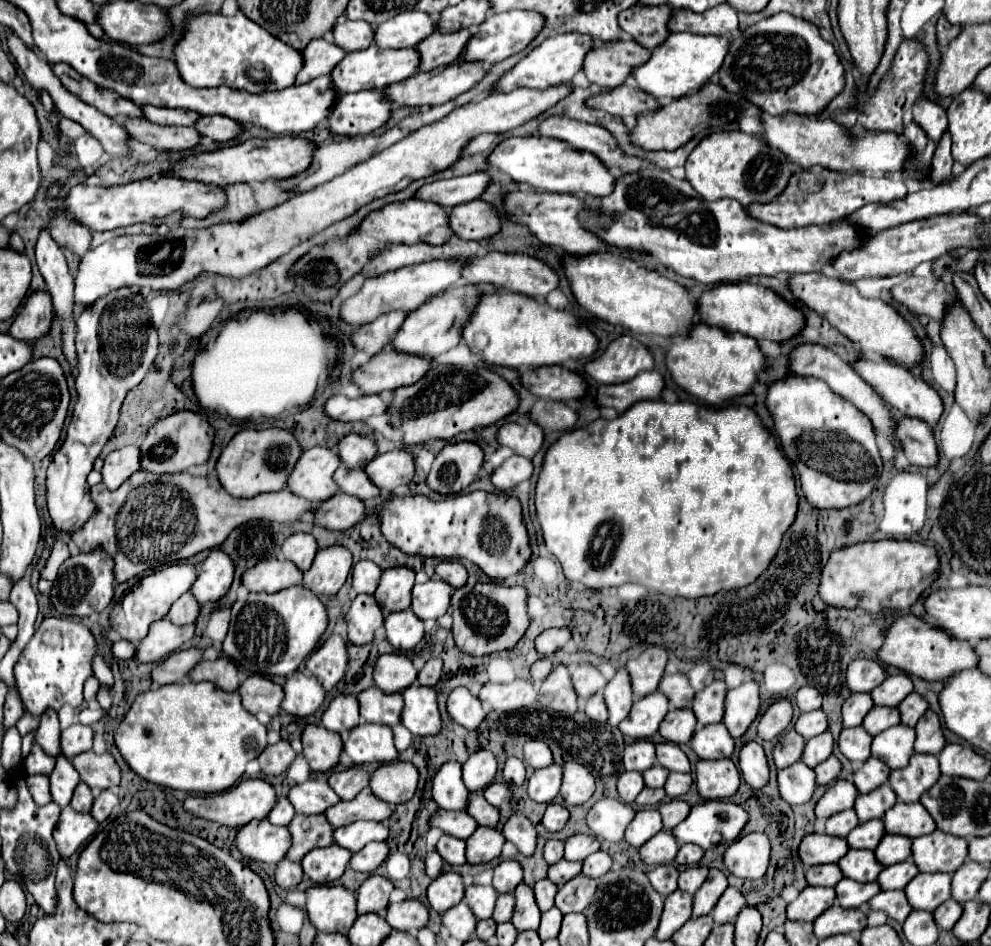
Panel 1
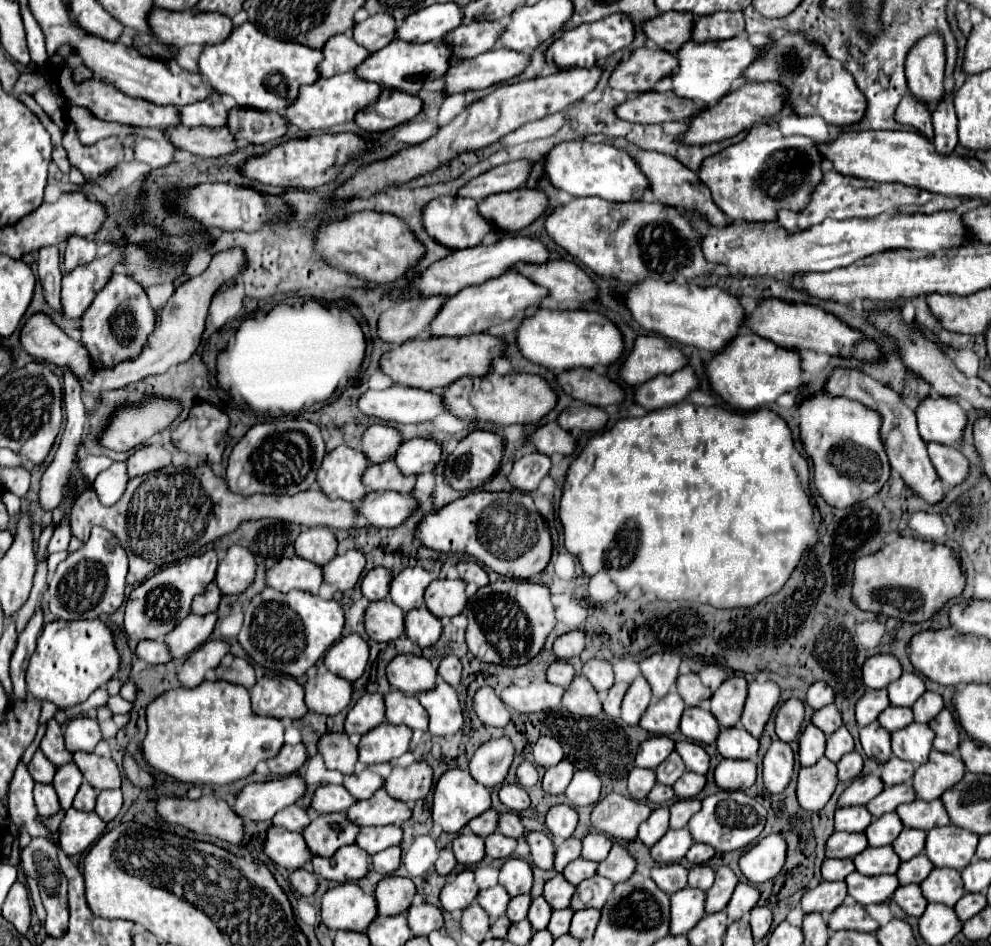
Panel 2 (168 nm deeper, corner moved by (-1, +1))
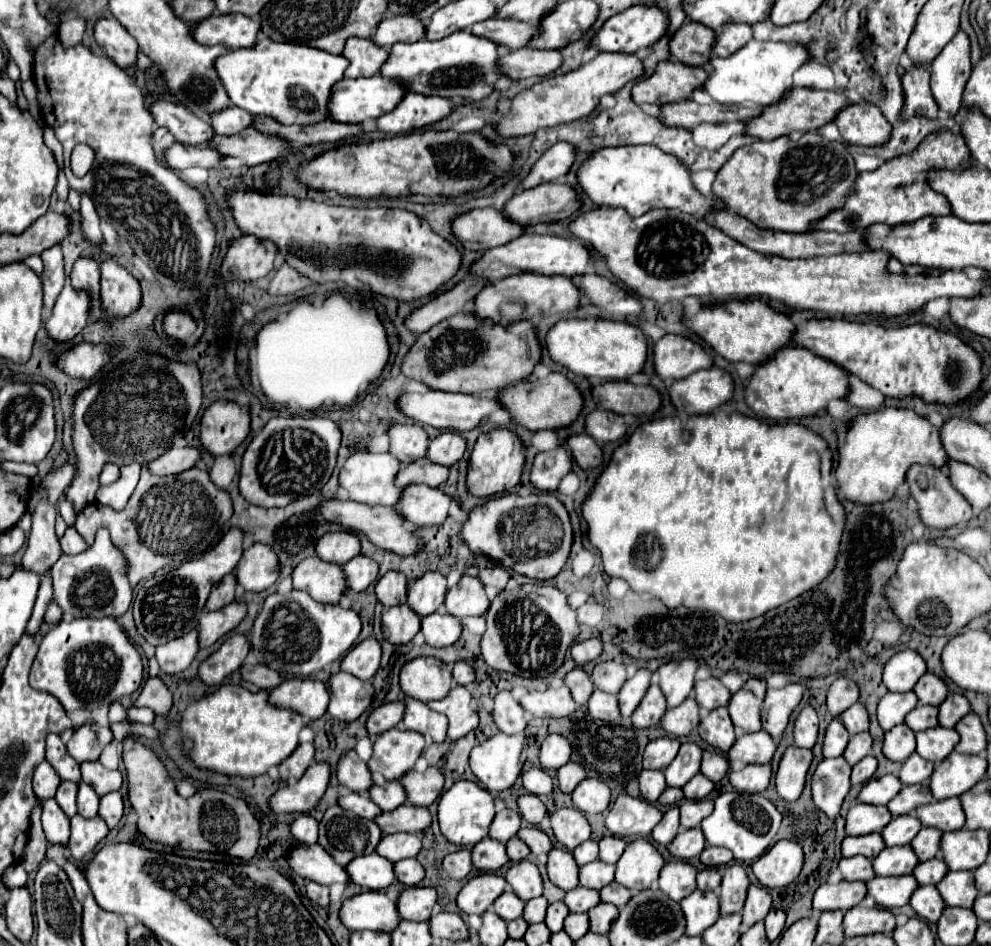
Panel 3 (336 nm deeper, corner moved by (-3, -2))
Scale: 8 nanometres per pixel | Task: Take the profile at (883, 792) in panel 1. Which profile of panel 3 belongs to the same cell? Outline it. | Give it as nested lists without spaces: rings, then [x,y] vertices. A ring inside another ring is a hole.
[[[919,783],[919,785],[907,785],[903,787],[889,803],[887,803],[887,809],[893,817],[899,817],[899,815],[907,815],[907,813],[913,813],[917,807],[921,805],[927,805],[931,803],[933,797],[931,797],[931,791],[927,787],[927,783]]]

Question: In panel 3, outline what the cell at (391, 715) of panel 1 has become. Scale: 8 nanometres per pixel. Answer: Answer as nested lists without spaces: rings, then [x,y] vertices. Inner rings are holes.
[[[405,699],[405,715],[403,725],[409,731],[417,731],[425,737],[431,737],[435,743],[447,739],[447,717],[437,711],[431,711],[423,701]]]

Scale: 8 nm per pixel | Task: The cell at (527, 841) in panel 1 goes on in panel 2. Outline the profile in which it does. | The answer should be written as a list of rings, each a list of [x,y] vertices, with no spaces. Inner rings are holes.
[[[527,832],[525,834],[529,846],[531,846],[531,858],[541,870],[553,870],[553,854],[555,846],[543,832]]]

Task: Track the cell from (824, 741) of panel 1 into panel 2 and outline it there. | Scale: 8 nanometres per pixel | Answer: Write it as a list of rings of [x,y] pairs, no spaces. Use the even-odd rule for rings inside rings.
[[[843,726],[839,728],[835,734],[831,734],[827,738],[827,748],[825,748],[825,756],[831,758],[833,762],[839,762],[843,754],[851,752],[855,748],[855,738],[851,736],[851,732]]]

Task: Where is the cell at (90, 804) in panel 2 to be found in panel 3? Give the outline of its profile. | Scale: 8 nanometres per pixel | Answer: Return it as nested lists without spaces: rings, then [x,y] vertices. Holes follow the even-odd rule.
[[[79,783],[77,813],[83,817],[95,817],[97,811],[99,811],[99,795],[87,783]]]

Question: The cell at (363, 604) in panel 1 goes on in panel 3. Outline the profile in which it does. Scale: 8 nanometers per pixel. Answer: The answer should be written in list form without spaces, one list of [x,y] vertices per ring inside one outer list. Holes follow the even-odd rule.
[[[397,605],[391,607],[383,619],[381,619],[381,627],[385,633],[385,639],[393,645],[401,645],[401,643],[409,643],[413,639],[413,635],[419,631],[419,621],[421,617],[417,613],[413,613],[407,605]]]

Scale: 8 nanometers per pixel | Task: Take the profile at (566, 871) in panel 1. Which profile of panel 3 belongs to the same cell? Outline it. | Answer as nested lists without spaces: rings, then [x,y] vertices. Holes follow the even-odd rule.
[[[593,861],[579,867],[579,885],[587,889],[601,889],[603,885],[611,883],[615,875],[615,865],[607,865],[603,861]]]

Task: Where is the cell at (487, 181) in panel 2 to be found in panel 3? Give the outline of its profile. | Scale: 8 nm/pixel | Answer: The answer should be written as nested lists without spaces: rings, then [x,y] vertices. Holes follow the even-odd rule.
[[[565,141],[555,143],[551,149],[547,149],[537,159],[537,163],[531,167],[529,175],[521,181],[519,191],[537,187],[537,185],[547,183],[547,181],[561,179],[569,171],[573,159],[575,159],[575,149],[569,143],[565,143]]]

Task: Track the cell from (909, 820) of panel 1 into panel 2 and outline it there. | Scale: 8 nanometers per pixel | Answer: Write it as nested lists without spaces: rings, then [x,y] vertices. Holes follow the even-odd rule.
[[[915,800],[909,804],[901,804],[897,808],[899,818],[905,822],[905,828],[919,828],[919,830],[931,830],[935,826],[951,824],[949,814],[941,800]]]

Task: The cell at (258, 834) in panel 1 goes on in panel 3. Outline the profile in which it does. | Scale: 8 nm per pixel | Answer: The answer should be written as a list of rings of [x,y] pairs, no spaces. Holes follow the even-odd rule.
[[[297,845],[289,851],[287,855],[289,867],[301,875],[303,879],[321,883],[321,885],[331,885],[331,883],[349,883],[349,877],[341,865],[335,865],[331,861],[331,855],[321,849],[321,845]]]

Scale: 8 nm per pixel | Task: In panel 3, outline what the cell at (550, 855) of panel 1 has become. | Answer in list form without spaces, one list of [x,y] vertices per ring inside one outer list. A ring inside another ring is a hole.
[[[583,841],[583,845],[577,845],[573,849],[573,859],[577,861],[577,865],[585,865],[585,863],[591,863],[597,859],[597,853],[599,853],[599,847],[595,841]]]

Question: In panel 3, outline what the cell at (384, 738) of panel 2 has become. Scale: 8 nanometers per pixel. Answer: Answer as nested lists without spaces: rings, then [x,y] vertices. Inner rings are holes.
[[[393,727],[377,737],[373,743],[373,755],[367,765],[373,777],[383,777],[387,781],[399,779],[415,765],[423,747],[423,735]]]

